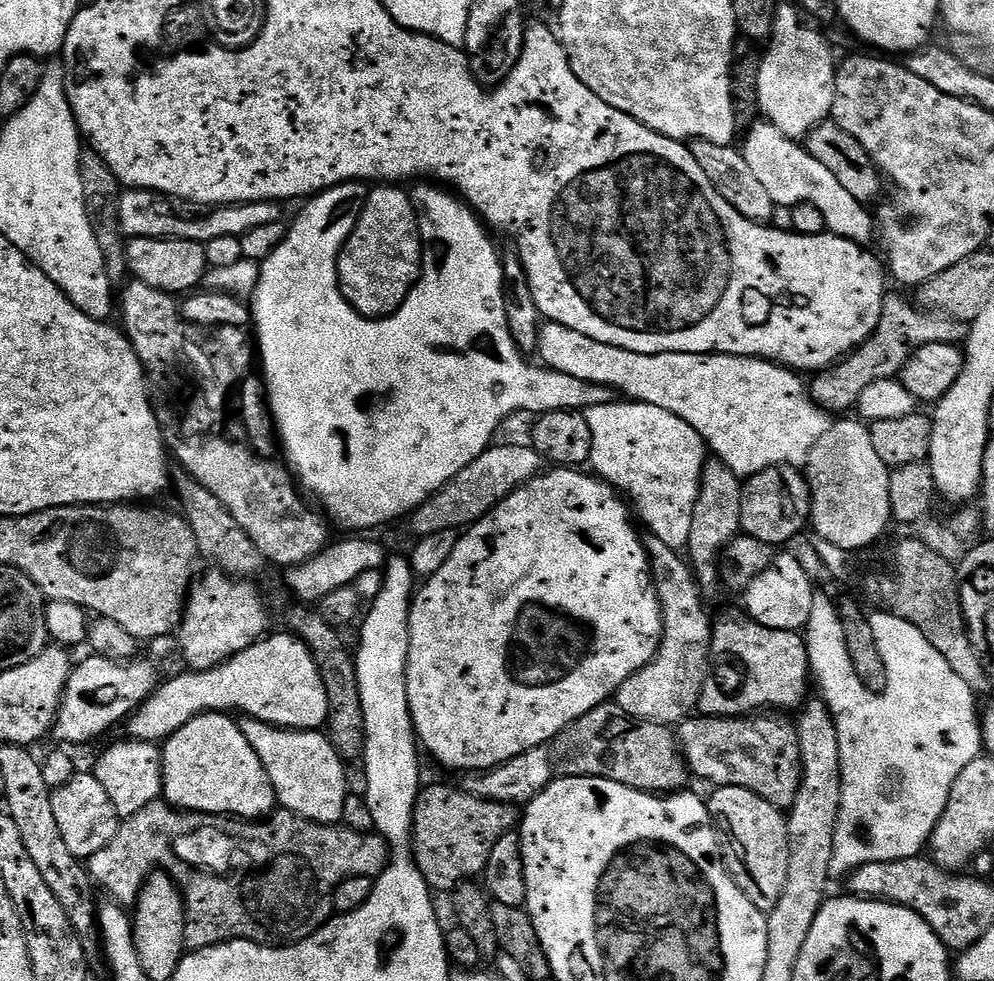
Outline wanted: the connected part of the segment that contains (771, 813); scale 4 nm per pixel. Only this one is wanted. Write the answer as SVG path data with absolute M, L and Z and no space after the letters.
M717 787L712 797L707 797L708 812L720 838L720 850L732 881L758 906L762 913L770 913L778 906L786 886L786 870L790 866L788 821L785 813L766 798L758 798L745 788Z

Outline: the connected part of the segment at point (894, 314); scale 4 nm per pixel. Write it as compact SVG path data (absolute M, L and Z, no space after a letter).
M889 295L884 301L882 318L875 334L855 352L811 377L811 398L829 414L847 413L844 412L847 408L855 409L859 405L860 395L862 390L866 390L866 386L874 386L874 382L897 379L906 362L919 348L931 344L963 345L967 341L968 330L969 325L963 320L927 311L921 308L919 303L912 301L911 304L904 296Z

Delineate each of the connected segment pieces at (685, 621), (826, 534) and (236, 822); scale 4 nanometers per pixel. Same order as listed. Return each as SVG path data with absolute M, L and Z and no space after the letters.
M651 535L647 537L646 547L660 607L664 609L664 638L656 659L622 682L614 703L623 715L631 716L633 720L676 726L697 711L704 686L710 679L714 620L704 609L705 601L689 561L677 549Z
M840 418L833 422L826 430L826 434L822 434L822 438L818 438L818 442L814 442L814 446L808 455L806 479L812 490L812 514L810 517L810 524L814 532L821 535L822 538L826 538L827 542L834 543L835 546L841 547L842 550L849 554L856 554L859 548L870 547L871 544L887 530L888 524L891 525L893 523L892 511L890 510L890 478L892 477L892 473L886 466L886 462L882 462L882 458L878 458L878 454L874 450L874 441L870 439L870 434L868 433L869 425L861 422L859 419L856 419L857 421L844 419L848 418Z
M157 799L150 802L136 814L121 819L120 828L106 842L98 854L88 857L86 869L92 880L97 885L100 884L109 892L111 899L121 906L135 905L136 900L140 897L140 888L144 881L148 879L153 869L157 868L168 873L173 880L180 886L180 893L184 896L184 943L189 949L199 950L209 948L215 944L226 944L229 940L249 940L255 944L266 944L269 946L287 946L297 944L300 940L305 940L310 934L314 934L323 924L327 924L333 915L332 892L348 876L371 876L373 878L384 871L390 859L390 849L384 837L375 831L355 832L353 828L341 826L340 824L315 824L313 820L302 818L293 812L276 810L267 818L259 822L249 822L239 818L229 818L227 816L208 816L205 812L186 812L177 810L171 804L163 799Z

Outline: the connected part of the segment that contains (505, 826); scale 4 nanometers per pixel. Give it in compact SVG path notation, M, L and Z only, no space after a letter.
M444 784L421 787L412 815L412 854L422 878L426 878L429 888L445 894L451 893L465 881L475 881L483 873L486 862L490 862L490 850L494 850L498 838L513 831L517 824L518 812L515 807L497 804L495 800L483 800L467 790L459 792Z

